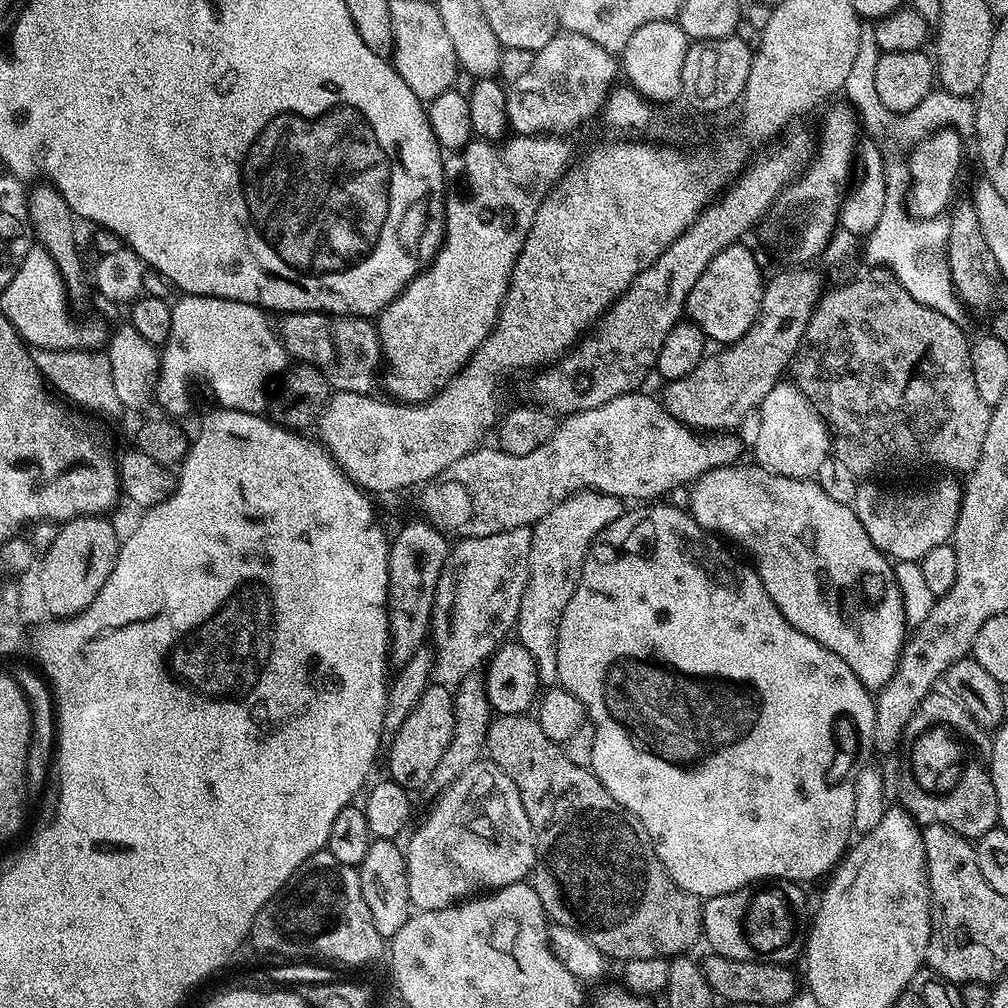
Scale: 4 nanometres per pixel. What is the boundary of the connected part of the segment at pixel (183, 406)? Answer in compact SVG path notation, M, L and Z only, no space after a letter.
M187 294L179 297L180 301L172 304L172 317L170 318L170 338L162 346L162 355L160 358L160 381L156 384L154 393L155 399L160 400L160 404L165 408L167 415L172 418L184 416L192 408L192 383L195 380L201 380L206 387L212 391L212 396L216 399L215 403L221 408L233 408L239 412L263 413L270 404L270 385L289 367L290 357L284 348L284 341L280 339L280 333L271 324L269 313L265 309L258 308L254 304L243 304L242 302L234 302L233 300L223 300L222 298L214 298L213 296L190 296Z

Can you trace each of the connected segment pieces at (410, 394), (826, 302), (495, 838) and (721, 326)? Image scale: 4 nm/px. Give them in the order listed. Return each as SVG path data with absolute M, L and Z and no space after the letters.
M545 134L543 136L517 136L505 139L503 142L491 140L473 139L465 148L457 148L445 159L444 162L444 241L436 252L432 263L423 270L417 272L416 277L407 284L396 299L391 300L384 311L378 316L378 331L380 333L380 350L383 363L388 368L388 377L383 377L382 384L388 387L387 395L397 401L406 404L422 404L425 400L431 400L437 392L443 388L452 376L459 372L460 367L469 360L478 350L478 346L489 334L496 324L496 315L500 312L500 304L508 289L508 283L512 277L512 271L516 265L518 254L526 242L528 232L532 228L534 218L542 206L542 202L548 196L548 189L553 188L564 173L568 171L573 163L572 148L567 144L565 137L560 134Z
M887 275L864 276L861 280L852 280L841 286L837 292L825 291L812 311L806 330L800 339L798 350L792 356L790 380L802 394L818 410L830 433L830 452L848 472L856 476L876 476L887 468L945 468L945 473L972 471L982 454L982 442L986 442L986 429L990 426L992 408L982 402L982 394L978 394L978 386L974 382L974 370L970 370L970 340L964 337L961 325L955 320L946 318L946 314L938 314L938 310L930 310L930 306L922 306L922 302L914 302L910 294L895 278Z
M487 758L481 759L480 763L470 766L462 778L455 780L445 792L435 797L433 804L436 805L429 810L424 824L417 826L416 833L406 843L413 909L437 912L473 894L505 888L529 879L536 864L536 840L532 836L530 818L526 818L526 810L522 806L522 798L518 798L514 782L502 774L498 765Z
M737 242L719 252L710 266L702 270L702 278L694 282L694 290L690 290L684 304L687 319L700 328L709 341L717 340L720 346L731 346L741 340L760 313L766 280L760 277L760 264L755 254L744 246Z

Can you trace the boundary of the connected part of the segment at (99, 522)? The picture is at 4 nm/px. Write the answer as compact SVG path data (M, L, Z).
M76 516L61 523L53 545L39 561L40 600L52 618L77 616L98 598L98 590L106 586L106 578L116 565L121 543L114 536L111 519L104 516Z

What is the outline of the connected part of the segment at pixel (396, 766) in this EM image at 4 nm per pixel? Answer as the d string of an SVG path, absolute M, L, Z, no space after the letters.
M432 682L418 700L418 704L410 711L409 717L397 732L390 736L392 745L387 745L387 775L398 786L409 790L423 789L430 782L430 774L438 767L442 754L450 746L450 738L454 734L454 695L451 687Z

